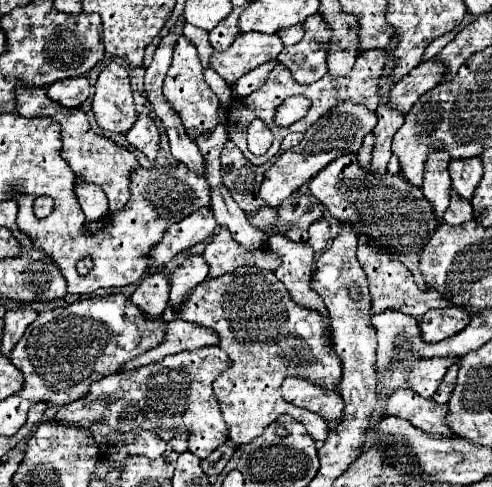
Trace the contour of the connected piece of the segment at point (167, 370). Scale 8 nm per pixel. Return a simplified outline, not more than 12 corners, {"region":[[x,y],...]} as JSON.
{"region":[[219,346],[93,382],[53,420],[227,442],[211,384]]}

